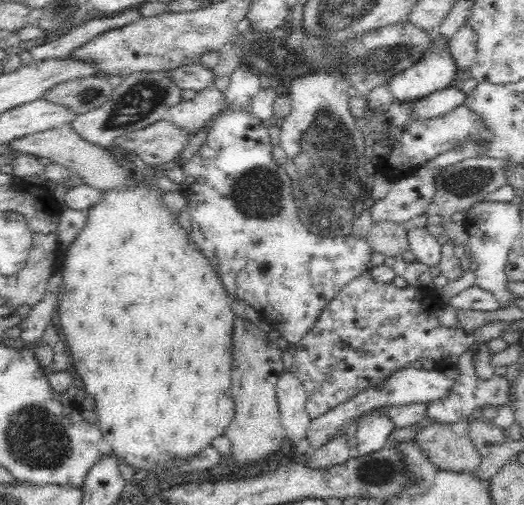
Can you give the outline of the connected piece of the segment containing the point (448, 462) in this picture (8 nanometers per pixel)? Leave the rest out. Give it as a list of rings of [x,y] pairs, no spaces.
[[[434,423],[422,428],[413,441],[432,465],[446,471],[473,473],[482,457],[468,436],[469,423]]]

